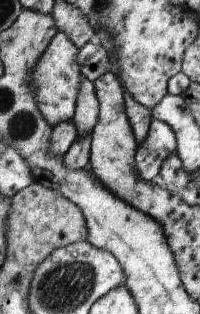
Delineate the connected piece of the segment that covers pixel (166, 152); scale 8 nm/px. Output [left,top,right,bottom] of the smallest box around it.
[135,119,177,182]

